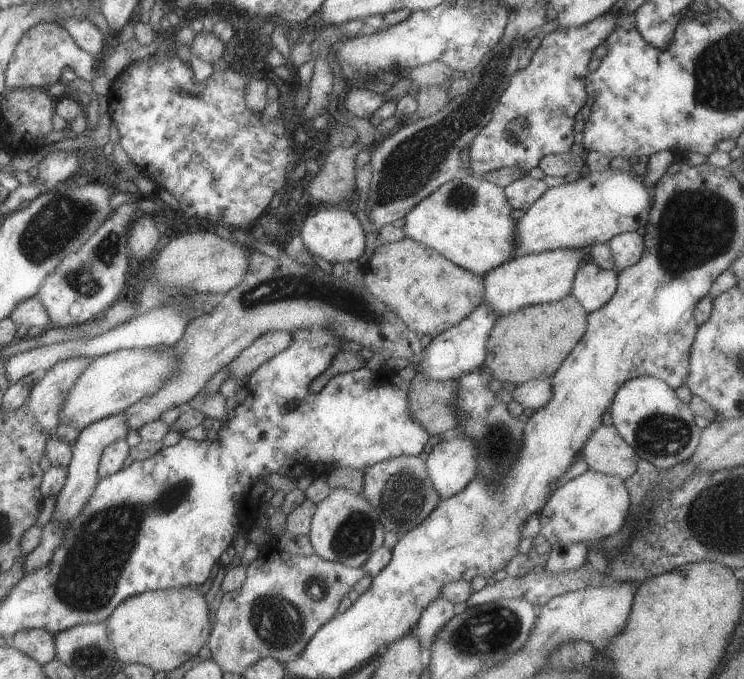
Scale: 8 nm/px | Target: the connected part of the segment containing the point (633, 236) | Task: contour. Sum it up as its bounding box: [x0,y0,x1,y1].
[607,231,645,272]

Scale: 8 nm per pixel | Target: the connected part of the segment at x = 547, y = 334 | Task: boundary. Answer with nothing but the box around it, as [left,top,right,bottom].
[484,294,587,385]

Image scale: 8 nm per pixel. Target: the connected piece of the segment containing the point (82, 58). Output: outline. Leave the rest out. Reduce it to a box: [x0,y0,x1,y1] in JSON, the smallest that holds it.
[5,23,99,89]

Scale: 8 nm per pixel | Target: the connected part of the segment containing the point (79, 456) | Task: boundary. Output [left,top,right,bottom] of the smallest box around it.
[53,411,130,532]

